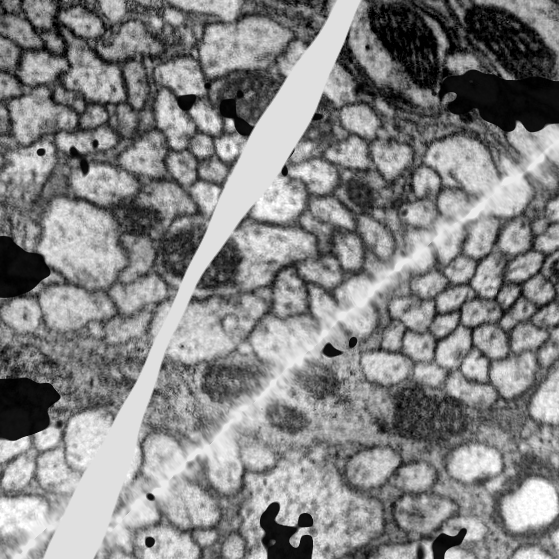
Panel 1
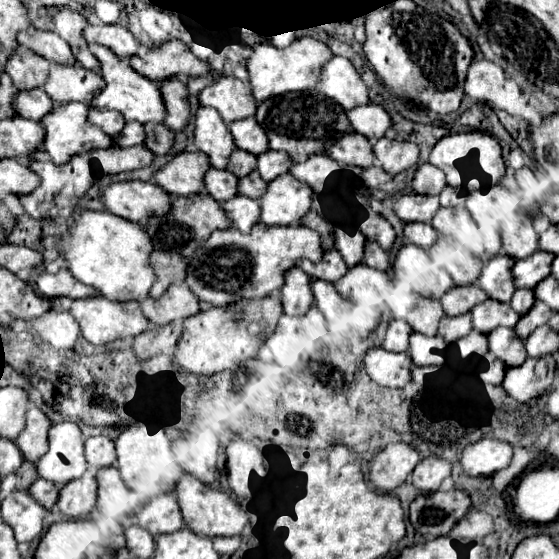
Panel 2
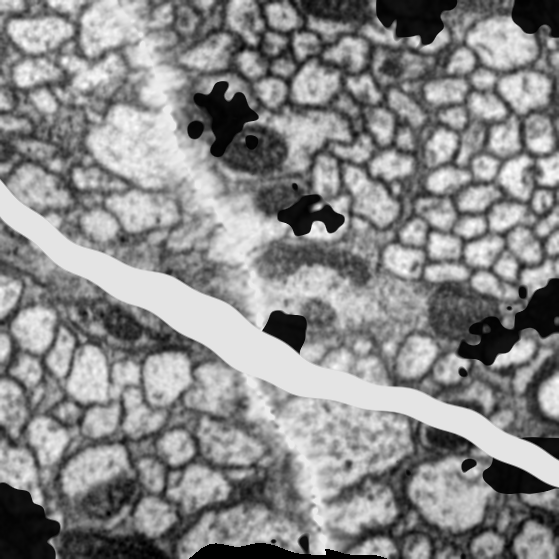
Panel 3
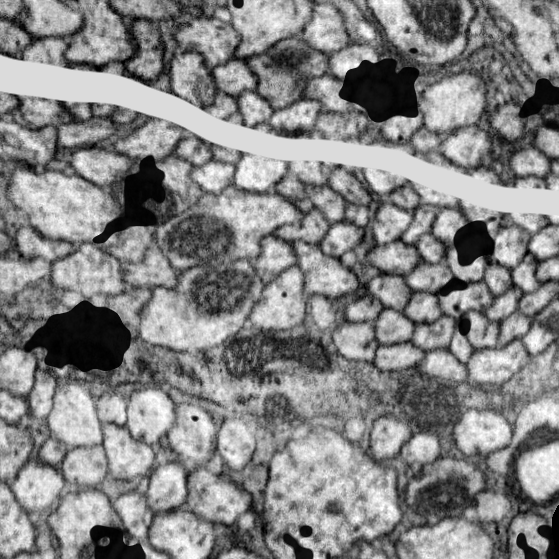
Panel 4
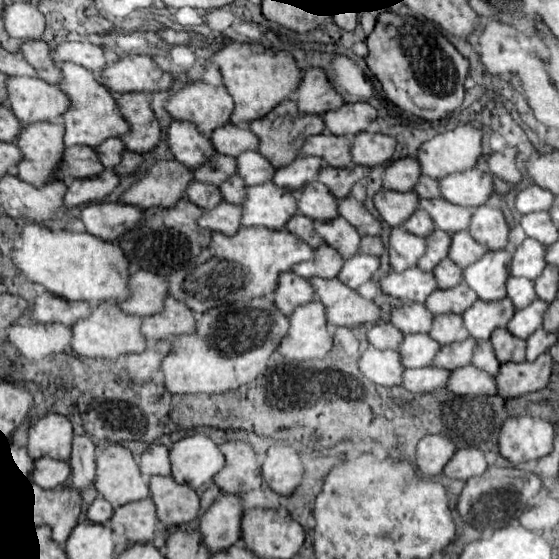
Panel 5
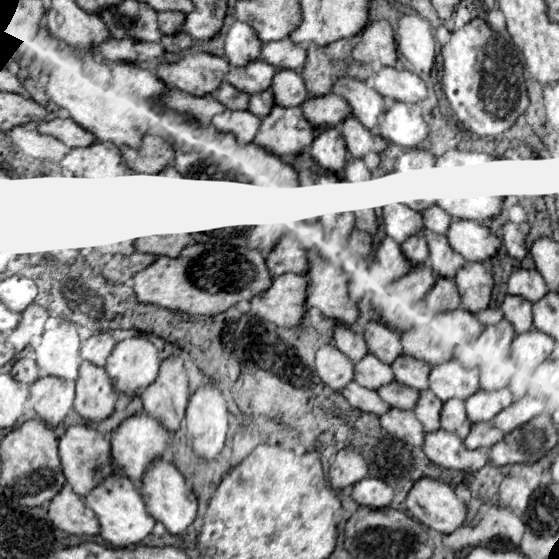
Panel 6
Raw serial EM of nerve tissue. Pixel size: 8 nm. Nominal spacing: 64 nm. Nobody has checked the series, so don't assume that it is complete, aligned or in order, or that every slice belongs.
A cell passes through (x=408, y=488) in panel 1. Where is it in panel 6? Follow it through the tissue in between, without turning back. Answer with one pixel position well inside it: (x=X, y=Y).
(x=372, y=493)

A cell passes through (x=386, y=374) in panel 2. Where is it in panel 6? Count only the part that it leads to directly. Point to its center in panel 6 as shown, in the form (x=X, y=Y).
(x=335, y=369)

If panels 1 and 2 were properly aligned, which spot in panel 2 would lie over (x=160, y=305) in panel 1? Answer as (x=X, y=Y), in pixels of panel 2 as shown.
(x=199, y=319)

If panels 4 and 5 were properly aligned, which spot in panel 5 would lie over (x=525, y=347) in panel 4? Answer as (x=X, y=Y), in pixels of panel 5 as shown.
(x=558, y=355)

